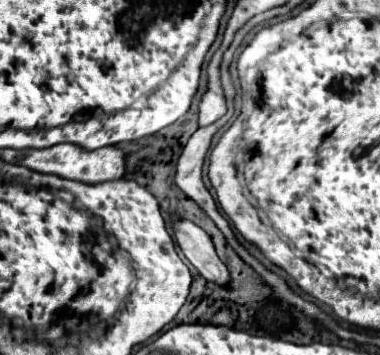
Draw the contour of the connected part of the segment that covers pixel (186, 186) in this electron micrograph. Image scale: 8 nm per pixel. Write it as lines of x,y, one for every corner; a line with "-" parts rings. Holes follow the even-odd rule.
228,113
224,119
220,119
220,121
212,123
212,125
208,125
208,127
198,127
198,129
192,133
192,137
188,139
188,143
184,145
184,149
182,149
180,157
178,157
178,165
176,165
176,177
174,177
174,183
178,185
178,189
180,189
184,195
188,195
192,201
196,201
196,205
198,205
200,209
204,209
204,213
206,213
206,215
212,215
212,221
214,221
214,223
216,223
216,227
218,227
218,229
226,235
226,239
230,239
230,243
234,243
236,247
242,247
242,245
240,245
240,241
234,237
234,231
232,231
232,227
228,225
226,217
218,211
218,207
216,207
216,203
214,203
214,199
212,199
212,195
210,195
210,191
213,191
213,187
208,177
208,167
203,167
202,173
202,163
204,163
204,166
208,165
208,163
204,162
204,157
206,157
206,153
208,153
208,149
210,149
210,141
216,143
222,132
230,126
227,125
225,128
218,131
226,119
230,119
230,113
-
214,133
216,134
212,140
210,137
212,137
-
204,184
210,191
204,187

